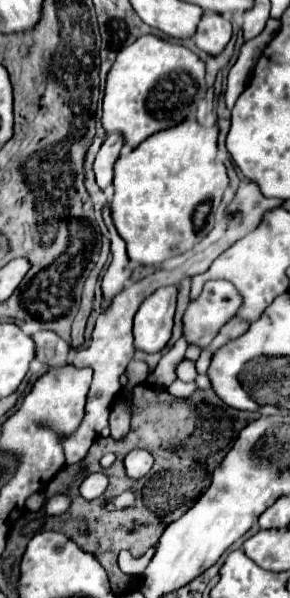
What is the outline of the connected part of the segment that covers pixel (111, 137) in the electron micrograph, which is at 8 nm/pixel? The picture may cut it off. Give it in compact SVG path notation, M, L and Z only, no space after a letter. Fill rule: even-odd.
M108 133L106 141L102 143L94 161L94 173L100 189L106 189L112 183L114 177L114 163L120 155L120 149L124 145L124 137L120 133Z

